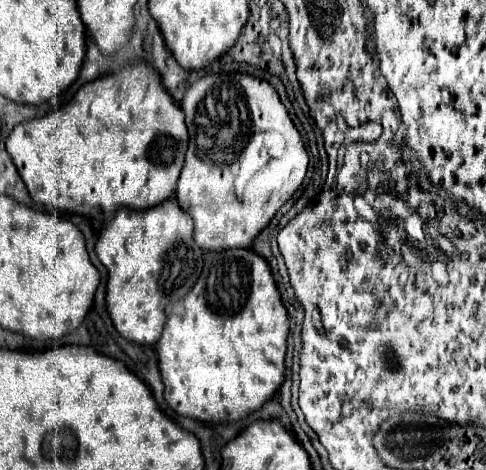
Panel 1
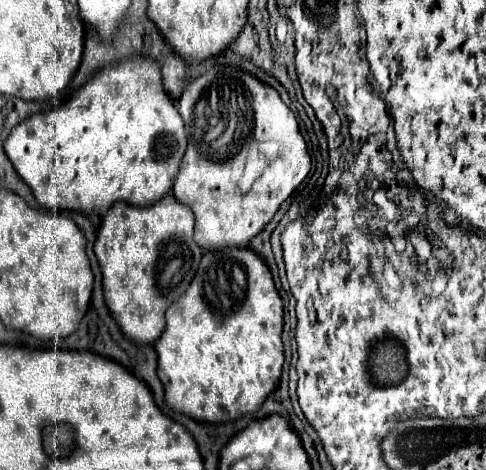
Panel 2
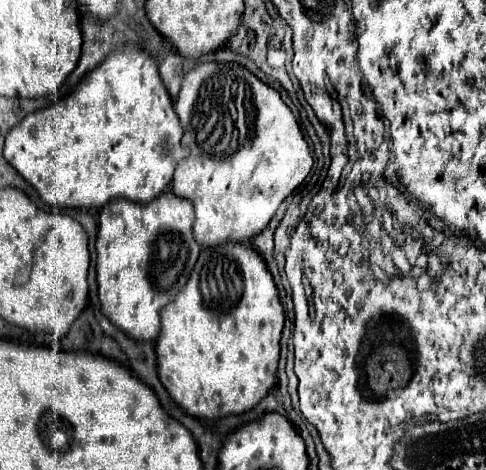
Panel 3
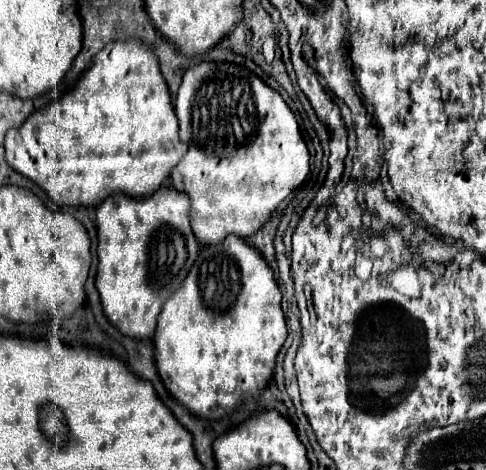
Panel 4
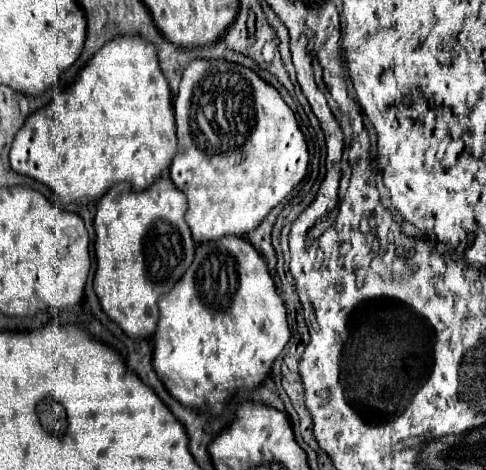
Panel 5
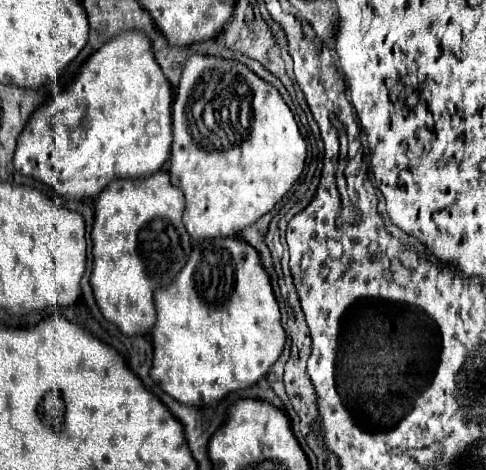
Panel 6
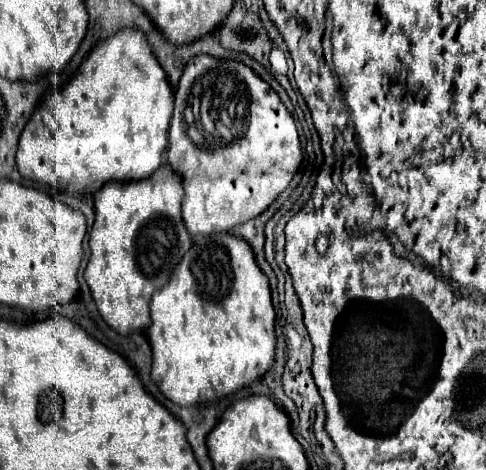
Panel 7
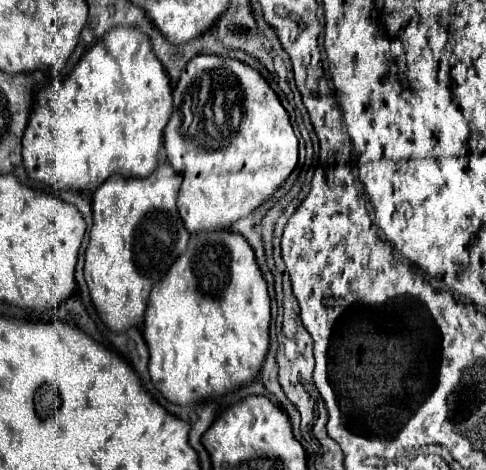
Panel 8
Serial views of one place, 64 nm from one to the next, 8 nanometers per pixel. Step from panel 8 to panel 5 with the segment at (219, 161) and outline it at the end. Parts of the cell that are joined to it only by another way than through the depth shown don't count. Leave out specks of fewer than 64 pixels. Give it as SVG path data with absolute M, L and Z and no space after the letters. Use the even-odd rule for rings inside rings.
M192 60L182 74L180 92L174 98L174 114L180 152L172 160L170 178L188 198L186 224L190 226L194 242L220 240L230 234L242 236L254 230L306 176L308 144L294 112L274 86L246 66L226 60Z

